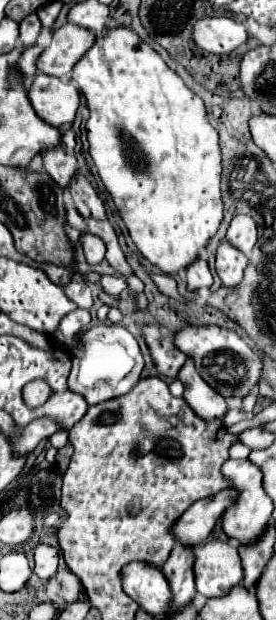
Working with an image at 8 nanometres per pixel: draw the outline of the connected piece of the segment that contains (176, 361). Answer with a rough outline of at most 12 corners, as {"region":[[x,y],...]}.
{"region":[[146,326],[156,370],[176,378],[186,356],[172,344],[172,332]]}

